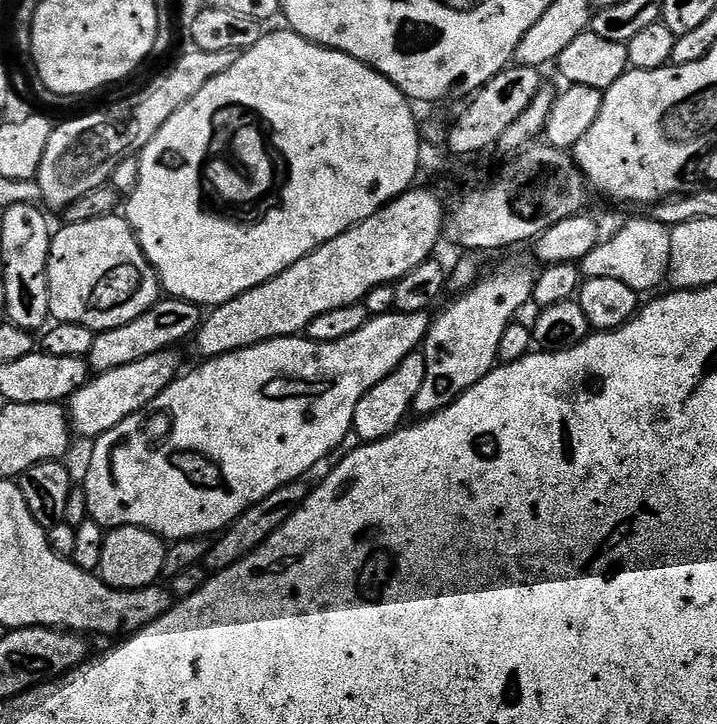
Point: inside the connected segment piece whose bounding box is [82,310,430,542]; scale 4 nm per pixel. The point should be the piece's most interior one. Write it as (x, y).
(219, 439)

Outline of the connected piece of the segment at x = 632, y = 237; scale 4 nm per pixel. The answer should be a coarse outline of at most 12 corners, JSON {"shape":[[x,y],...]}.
{"shape":[[632,220],[578,262],[637,294],[665,283],[671,231]]}

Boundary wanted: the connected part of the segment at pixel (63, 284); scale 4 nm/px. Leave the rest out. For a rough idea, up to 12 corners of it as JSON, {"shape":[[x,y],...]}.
{"shape":[[123,215],[64,224],[50,316],[105,332],[161,299]]}

